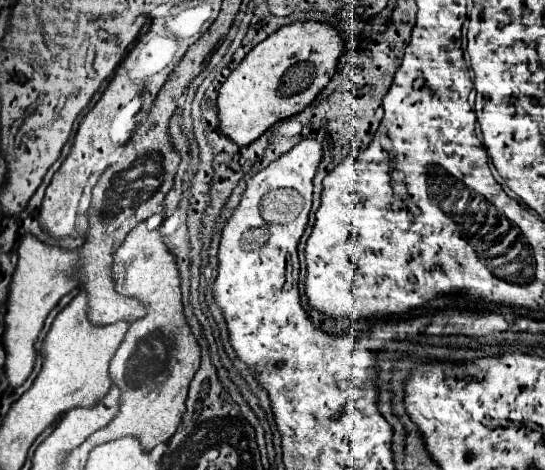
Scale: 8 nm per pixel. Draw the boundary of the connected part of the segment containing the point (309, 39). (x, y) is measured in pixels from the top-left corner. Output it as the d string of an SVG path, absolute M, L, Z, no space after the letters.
M294 22L262 40L226 78L218 92L220 130L238 146L252 144L270 126L302 112L330 82L346 40L322 22Z

